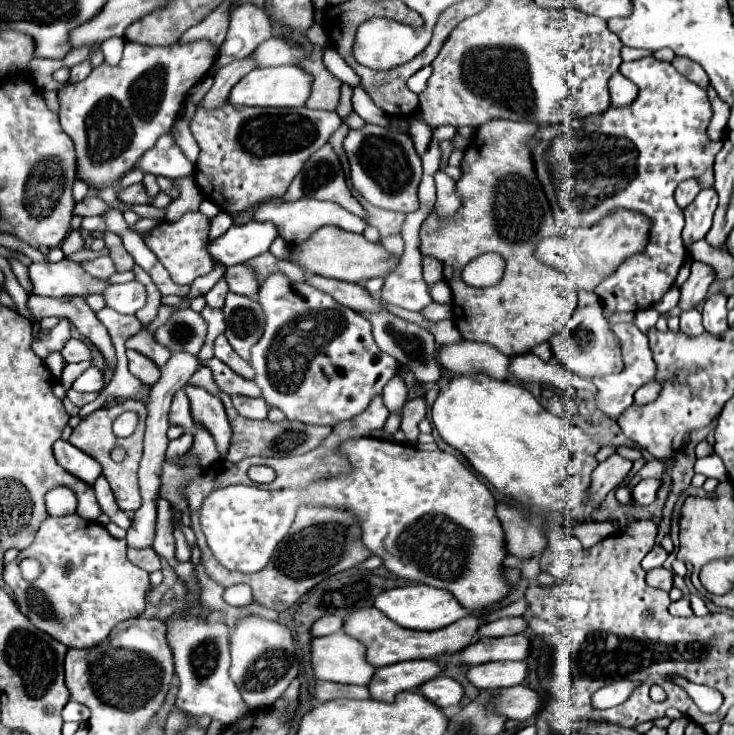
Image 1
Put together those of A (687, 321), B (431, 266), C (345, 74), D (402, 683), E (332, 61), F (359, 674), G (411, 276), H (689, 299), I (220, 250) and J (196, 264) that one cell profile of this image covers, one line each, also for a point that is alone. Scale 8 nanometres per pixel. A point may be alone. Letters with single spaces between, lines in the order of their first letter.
A
B
C E
D
F
G
H
I
J

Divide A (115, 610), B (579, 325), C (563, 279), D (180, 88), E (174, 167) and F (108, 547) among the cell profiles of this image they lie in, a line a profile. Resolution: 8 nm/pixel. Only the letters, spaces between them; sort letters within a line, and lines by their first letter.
A F
B
C
D
E

